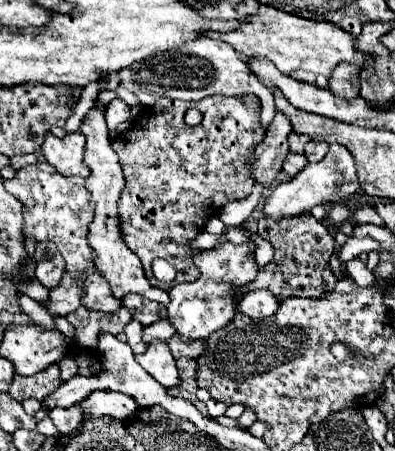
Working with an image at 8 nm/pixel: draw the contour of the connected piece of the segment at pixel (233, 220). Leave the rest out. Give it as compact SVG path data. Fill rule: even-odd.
M253 186L253 192L251 192L249 198L225 204L221 208L221 214L219 214L223 224L241 224L243 220L247 220L253 214L253 210L257 208L257 204L261 200L261 194L263 194L263 188L261 186Z

